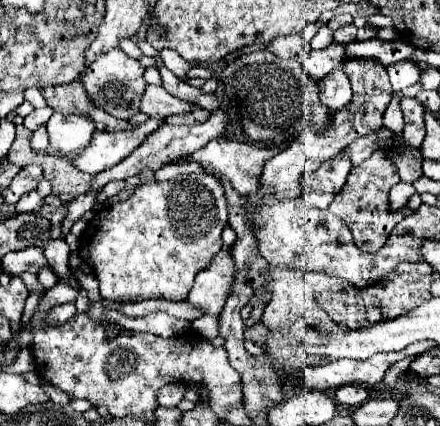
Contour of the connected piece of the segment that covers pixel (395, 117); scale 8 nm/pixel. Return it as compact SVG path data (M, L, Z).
M422 82L406 88L406 90L394 91L392 100L383 117L383 126L394 133L401 134L404 128L404 116L400 108L400 100L404 96L416 96L422 90Z

